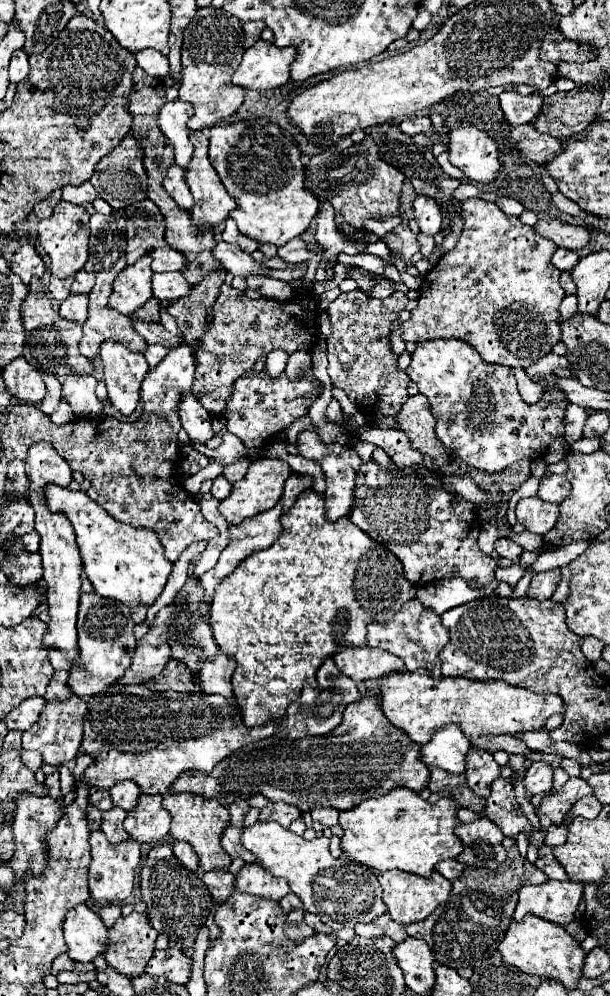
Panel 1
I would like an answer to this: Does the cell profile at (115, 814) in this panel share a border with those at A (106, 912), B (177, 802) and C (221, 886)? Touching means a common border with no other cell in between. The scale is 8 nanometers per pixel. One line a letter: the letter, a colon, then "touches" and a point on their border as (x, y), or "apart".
A: apart
B: apart
C: apart

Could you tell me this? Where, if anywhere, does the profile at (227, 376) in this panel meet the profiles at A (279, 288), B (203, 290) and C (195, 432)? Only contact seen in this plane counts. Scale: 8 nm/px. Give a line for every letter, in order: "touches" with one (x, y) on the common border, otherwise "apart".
A: touches (278, 299)
B: touches (212, 318)
C: touches (200, 403)

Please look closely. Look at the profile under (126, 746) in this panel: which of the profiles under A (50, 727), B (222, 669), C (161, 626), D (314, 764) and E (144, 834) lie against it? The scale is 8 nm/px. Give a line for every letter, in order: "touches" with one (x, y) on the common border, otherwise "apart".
A: touches (82, 724)
B: touches (215, 694)
C: touches (130, 684)
D: touches (217, 762)
E: touches (152, 794)

